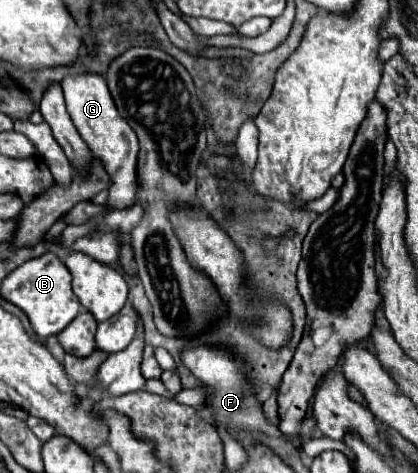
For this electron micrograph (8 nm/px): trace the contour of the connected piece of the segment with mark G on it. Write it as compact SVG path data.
M98 73L68 75L62 79L62 91L64 91L68 113L74 121L80 137L88 143L88 147L94 151L94 155L102 159L106 171L112 175L108 205L128 207L128 203L136 203L138 139L136 139L136 133L132 131L132 127L120 117L104 77Z

